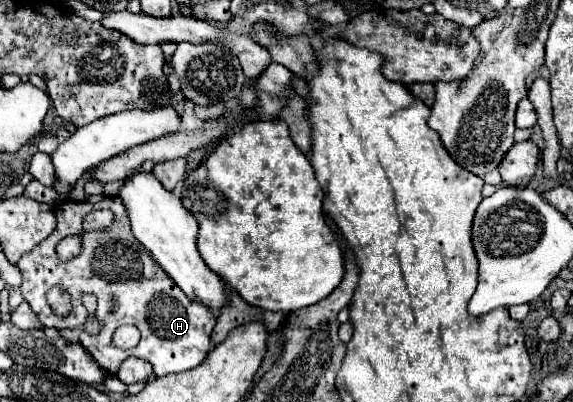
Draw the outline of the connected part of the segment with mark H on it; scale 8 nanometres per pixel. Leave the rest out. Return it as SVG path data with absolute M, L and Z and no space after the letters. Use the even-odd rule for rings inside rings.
M104 197L100 203L94 205L64 201L56 207L56 219L58 219L56 231L16 263L16 267L22 271L20 291L44 327L56 329L82 327L88 315L82 303L82 295L92 293L98 299L96 315L102 321L102 333L96 337L82 333L80 343L106 373L114 375L120 363L132 355L150 361L156 377L190 371L206 359L208 351L212 349L210 335L216 325L216 315L202 303L188 299L186 293L160 269L160 265L152 259L152 255L134 239L126 217L126 209L118 197ZM96 209L110 209L114 213L114 223L104 231L84 231L82 229L84 217ZM74 233L82 233L82 251L78 257L62 263L56 259L56 241ZM54 285L64 287L72 295L74 311L66 319L56 317L46 303L44 295ZM112 295L116 295L114 313L110 311ZM120 325L134 325L142 333L140 343L130 351L120 351L110 343L112 333Z

